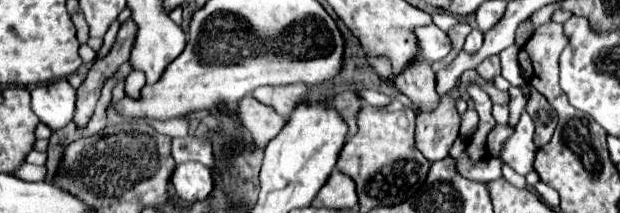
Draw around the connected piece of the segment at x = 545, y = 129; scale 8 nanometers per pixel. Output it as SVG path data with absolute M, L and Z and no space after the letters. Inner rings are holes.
M531 89L531 99L529 99L529 105L527 105L527 113L535 121L533 143L535 143L535 147L543 147L551 139L551 135L557 127L557 113L549 105L549 101L535 89Z

